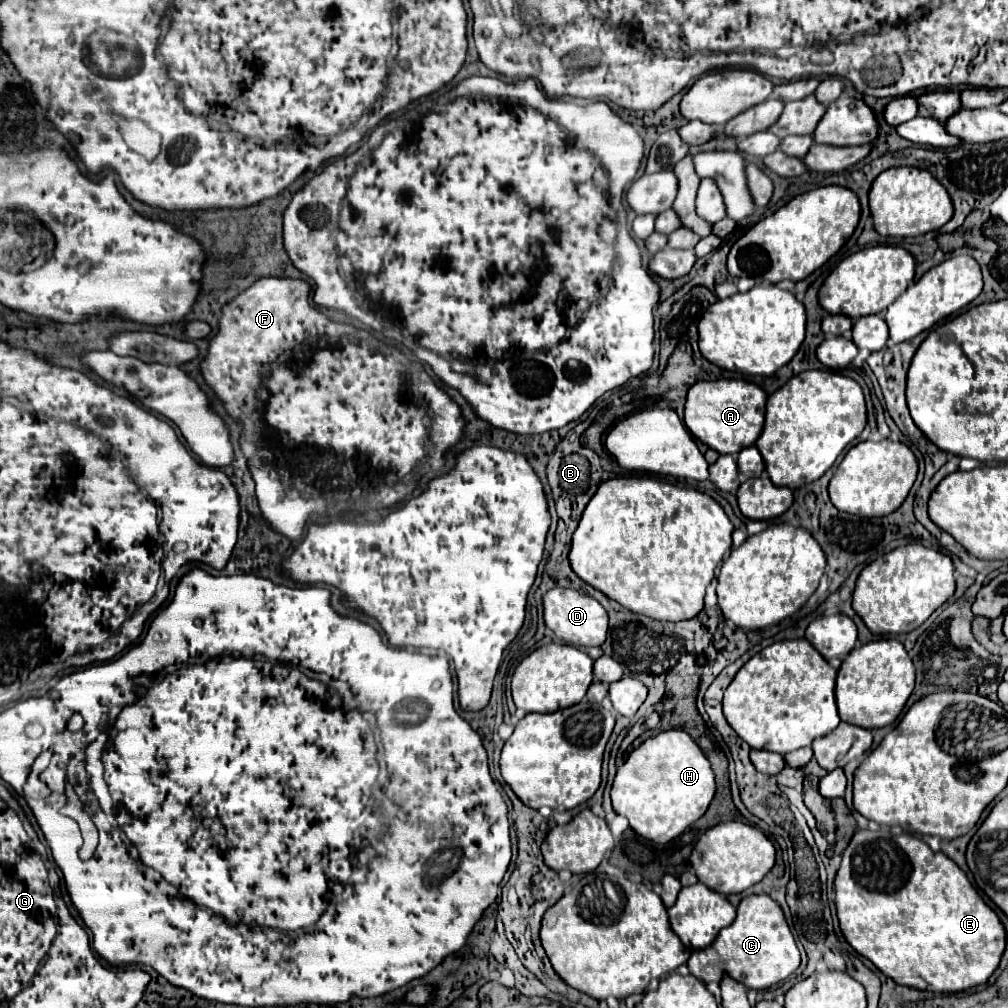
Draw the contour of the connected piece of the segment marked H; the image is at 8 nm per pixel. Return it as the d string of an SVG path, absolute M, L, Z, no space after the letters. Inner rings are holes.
M681 730L661 732L645 740L639 748L635 748L625 760L625 764L619 766L613 788L611 788L613 810L625 816L629 820L629 826L637 834L657 844L667 844L669 840L677 838L687 826L699 820L705 814L713 796L715 796L715 774L709 766L709 760L701 752L701 748L693 742L693 738Z

